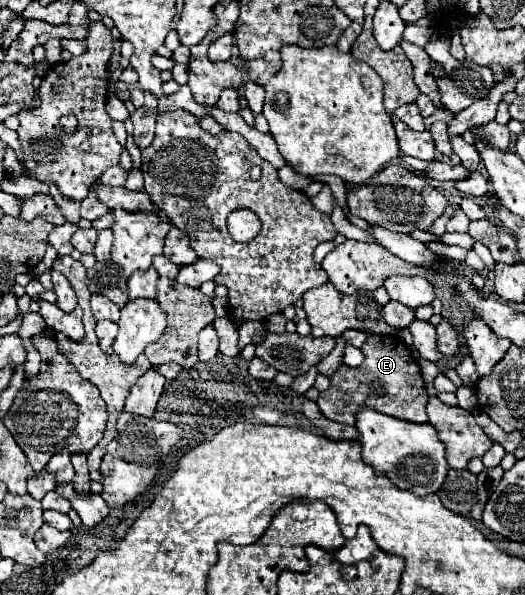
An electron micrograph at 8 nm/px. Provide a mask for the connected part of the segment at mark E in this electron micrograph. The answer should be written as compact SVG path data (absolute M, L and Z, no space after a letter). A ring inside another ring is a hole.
M370 335L362 345L362 353L364 361L360 367L352 369L348 365L340 365L336 373L330 377L330 387L320 393L316 403L324 413L324 417L336 423L354 425L356 413L362 407L370 407L374 411L410 423L428 423L426 415L428 395L410 347L396 335L384 335L384 337Z

